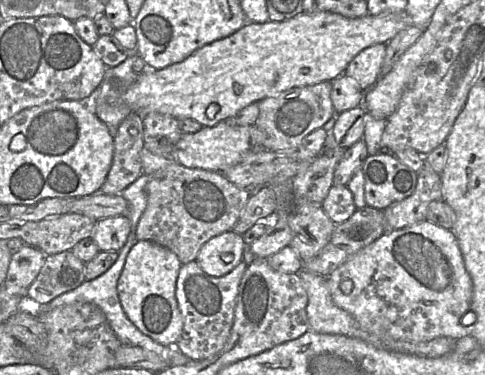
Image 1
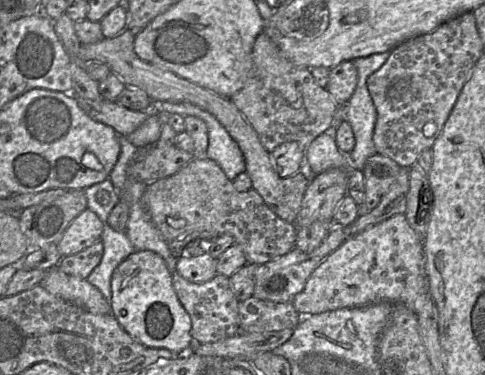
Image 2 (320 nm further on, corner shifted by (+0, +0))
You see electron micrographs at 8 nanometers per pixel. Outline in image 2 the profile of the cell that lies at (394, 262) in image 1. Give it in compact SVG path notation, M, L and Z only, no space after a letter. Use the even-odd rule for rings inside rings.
M396 214L348 238L313 271L304 289L291 302L300 315L309 316L380 302L403 303L413 308L416 298L425 293L429 293L429 281L425 270L423 239L410 227L404 214Z

